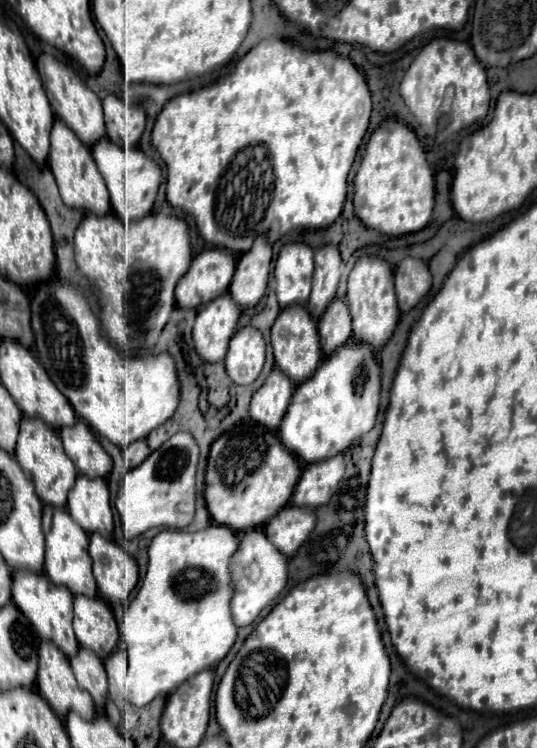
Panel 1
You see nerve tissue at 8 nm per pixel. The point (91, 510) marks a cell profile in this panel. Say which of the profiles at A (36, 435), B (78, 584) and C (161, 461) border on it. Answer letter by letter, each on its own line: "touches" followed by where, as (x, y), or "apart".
A: touches (70, 490)
B: touches (75, 520)
C: touches (113, 510)

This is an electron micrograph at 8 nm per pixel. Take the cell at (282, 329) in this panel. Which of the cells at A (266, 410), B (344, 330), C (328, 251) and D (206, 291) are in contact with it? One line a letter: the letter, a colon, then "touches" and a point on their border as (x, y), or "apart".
A: touches (285, 374)
B: touches (319, 338)
C: touches (310, 313)
D: apart

